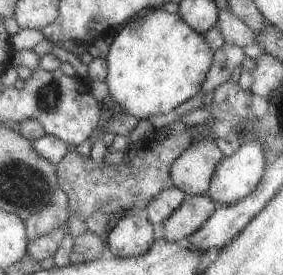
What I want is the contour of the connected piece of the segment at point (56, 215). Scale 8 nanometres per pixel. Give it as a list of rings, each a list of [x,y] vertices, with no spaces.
[[[56,186],[54,192],[50,194],[50,200],[46,202],[46,206],[24,221],[26,237],[36,238],[36,236],[52,232],[54,228],[64,224],[67,215],[68,202],[66,201],[66,194],[62,192],[62,188]]]

